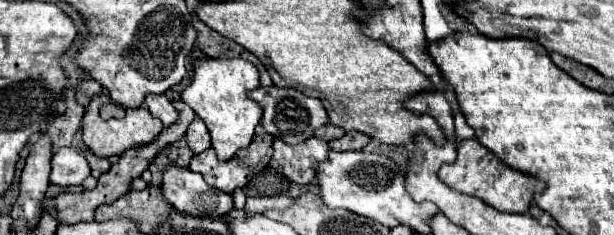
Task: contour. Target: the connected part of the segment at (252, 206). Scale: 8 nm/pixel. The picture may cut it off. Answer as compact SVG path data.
M288 196L248 197L244 210L252 214L256 214L256 212L262 214L262 212L272 210L272 208L284 210L286 206L290 206L290 202L294 202L294 198L288 198Z

